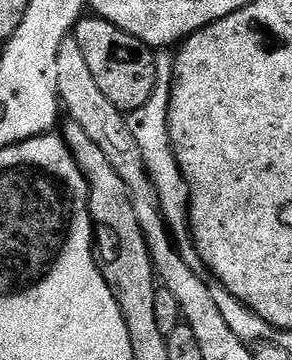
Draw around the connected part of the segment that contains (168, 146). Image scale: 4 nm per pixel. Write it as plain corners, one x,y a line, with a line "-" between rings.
168,51
156,53
155,66
158,79
155,81
154,95
146,101
142,107
127,114
130,133
138,143
142,152
144,169
150,175
154,187
158,191
160,210
168,230
172,232
172,239
176,242
180,254
186,259
186,263
192,267
195,273
205,272
204,259
198,253
198,247
194,243
194,235
190,227
190,187
182,175
182,167
177,159
176,148
169,135
169,99
172,94
173,63
175,56

